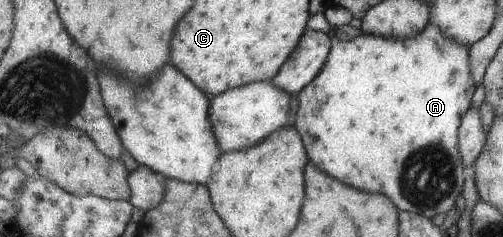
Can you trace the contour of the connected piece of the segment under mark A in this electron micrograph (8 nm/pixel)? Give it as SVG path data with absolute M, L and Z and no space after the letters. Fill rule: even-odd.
M429 21L424 24L424 27L412 37L405 37L404 39L383 38L373 35L357 35L350 41L333 40L331 48L329 49L327 58L324 60L320 71L315 75L315 78L305 84L305 86L298 92L297 111L294 117L293 126L303 140L305 146L305 154L307 158L321 170L327 172L329 176L337 178L339 182L347 184L365 192L379 192L385 194L395 208L405 210L408 213L421 215L431 219L435 214L443 212L444 214L455 205L455 199L459 195L461 186L463 184L463 174L461 173L464 164L460 159L458 153L458 126L463 114L470 107L471 95L473 94L474 84L471 80L469 68L470 46L468 44L459 44L456 40L448 39L439 30L439 27L433 22Z

